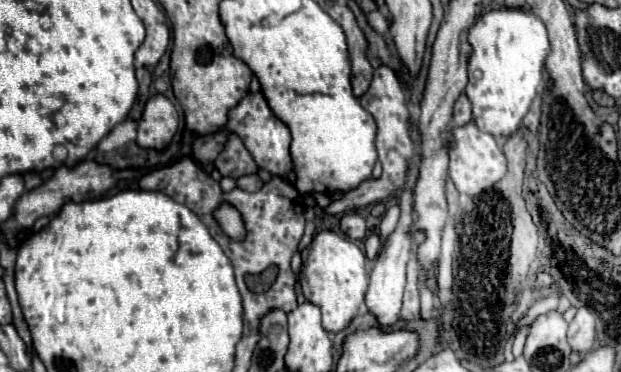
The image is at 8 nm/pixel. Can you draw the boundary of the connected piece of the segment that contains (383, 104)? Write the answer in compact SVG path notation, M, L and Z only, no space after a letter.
M380 65L374 71L374 79L370 83L370 89L366 95L360 97L362 107L374 117L376 121L376 151L378 151L378 161L382 163L382 177L380 179L368 179L364 183L360 183L356 189L348 191L342 199L332 201L324 213L329 216L336 216L336 213L354 209L354 207L364 207L368 203L378 203L384 201L386 197L394 195L396 191L400 191L404 187L404 177L408 171L408 159L412 159L414 155L414 143L410 139L410 115L408 115L408 107L406 107L406 97L404 91L394 75L394 71L388 65Z

